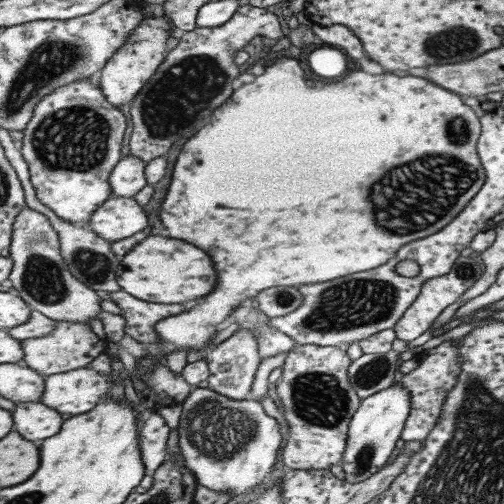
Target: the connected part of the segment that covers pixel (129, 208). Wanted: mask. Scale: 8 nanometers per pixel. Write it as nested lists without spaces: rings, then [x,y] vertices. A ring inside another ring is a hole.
[[[114,196],[111,198],[101,208],[95,211],[94,218],[86,225],[87,228],[95,231],[97,235],[111,242],[125,240],[127,237],[137,235],[141,230],[145,230],[147,226],[149,226],[149,216],[147,216],[143,205],[134,197],[125,196]]]

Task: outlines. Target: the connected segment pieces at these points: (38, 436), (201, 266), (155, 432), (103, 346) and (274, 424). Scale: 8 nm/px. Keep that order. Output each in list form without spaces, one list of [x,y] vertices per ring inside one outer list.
[[[42,401],[18,403],[15,409],[17,430],[33,442],[59,434],[64,421],[63,413]]]
[[[149,235],[139,242],[129,254],[122,257],[117,272],[121,288],[141,300],[155,301],[161,304],[181,304],[187,300],[203,299],[217,288],[217,268],[213,258],[185,242],[159,235]]]
[[[157,413],[147,419],[142,425],[143,458],[146,461],[146,475],[137,490],[140,493],[151,490],[157,469],[168,460],[167,440],[171,434],[171,428],[167,422]]]
[[[55,320],[57,328],[55,332],[51,332],[49,336],[43,336],[39,339],[30,339],[23,341],[23,349],[26,355],[22,364],[27,364],[43,376],[48,377],[70,370],[85,368],[99,356],[106,353],[108,345],[107,339],[103,340],[101,336],[97,336],[89,324],[77,324],[69,320]]]
[[[195,388],[182,403],[178,432],[180,452],[185,455],[185,463],[194,472],[199,484],[211,490],[231,493],[231,498],[237,494],[247,494],[251,488],[259,486],[273,470],[283,446],[281,426],[273,416],[265,412],[261,402],[252,398],[233,400],[210,388]]]

